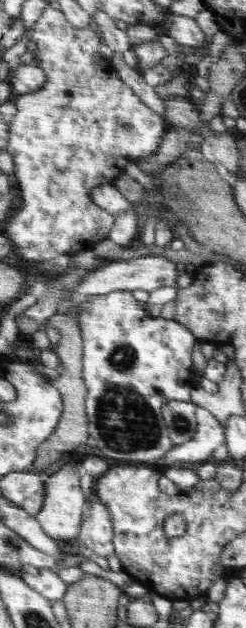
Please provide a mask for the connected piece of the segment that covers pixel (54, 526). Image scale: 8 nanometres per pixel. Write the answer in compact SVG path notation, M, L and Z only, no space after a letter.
M73 463L65 465L63 469L52 471L46 476L45 497L43 497L43 507L35 514L35 519L40 523L43 531L53 539L71 541L79 535L81 531L81 521L84 517L85 497L80 489L81 467L75 467Z

